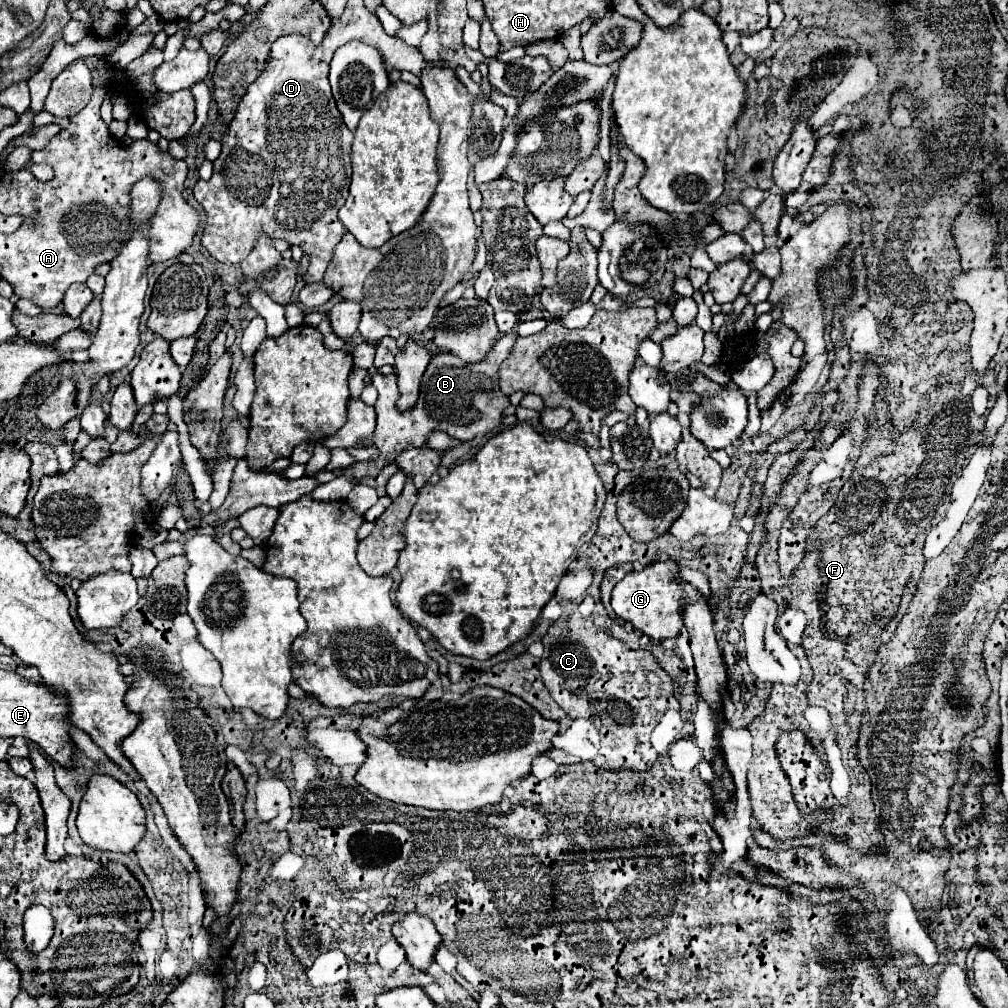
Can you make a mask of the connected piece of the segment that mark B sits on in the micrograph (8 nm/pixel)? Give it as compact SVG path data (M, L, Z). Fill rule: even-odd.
M513 330L509 334L503 334L495 348L491 350L491 356L487 356L483 362L477 364L465 364L459 362L453 354L437 354L433 356L431 364L425 370L423 382L421 382L421 394L419 402L415 404L415 410L409 410L407 414L397 414L395 402L397 402L397 378L395 374L375 374L373 386L379 392L379 398L375 402L377 410L377 426L375 426L375 446L381 450L375 462L365 464L353 464L347 468L335 470L337 474L353 476L355 480L361 480L363 476L377 476L383 466L395 460L395 456L407 448L419 448L427 442L427 434L431 430L443 430L451 438L457 440L471 440L477 436L483 436L491 430L495 430L501 424L501 414L509 406L509 396L505 396L499 388L499 368L503 360L511 354L519 334Z

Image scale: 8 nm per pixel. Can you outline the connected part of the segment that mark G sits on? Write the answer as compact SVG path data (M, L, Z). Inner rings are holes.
M673 560L653 562L645 566L641 572L629 572L621 582L615 584L611 594L613 612L633 624L635 630L647 634L651 640L663 640L677 636L683 626L683 602L691 602L691 594L681 588L677 564Z

